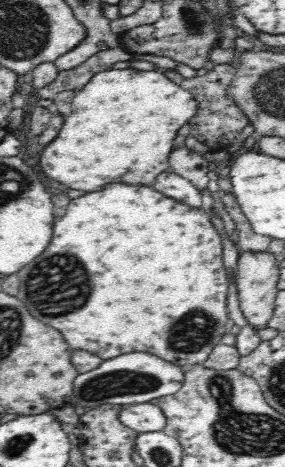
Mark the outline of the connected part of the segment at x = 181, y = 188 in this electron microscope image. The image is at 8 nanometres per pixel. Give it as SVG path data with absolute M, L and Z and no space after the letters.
M170 170L156 177L154 187L166 197L172 197L194 208L200 208L203 204L201 191L191 181Z

